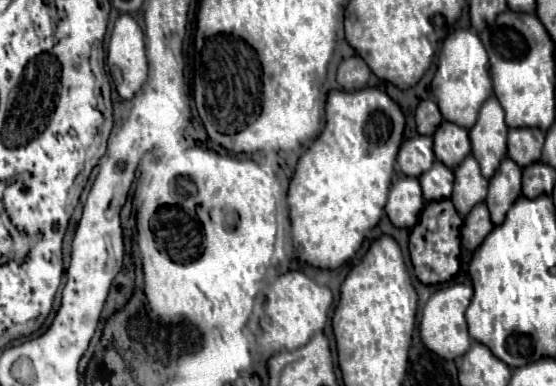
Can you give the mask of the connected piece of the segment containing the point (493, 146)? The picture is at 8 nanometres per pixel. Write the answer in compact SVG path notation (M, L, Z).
M491 96L479 110L477 124L469 130L471 154L477 158L483 176L489 180L499 168L499 162L507 156L507 134L505 114L499 100Z

